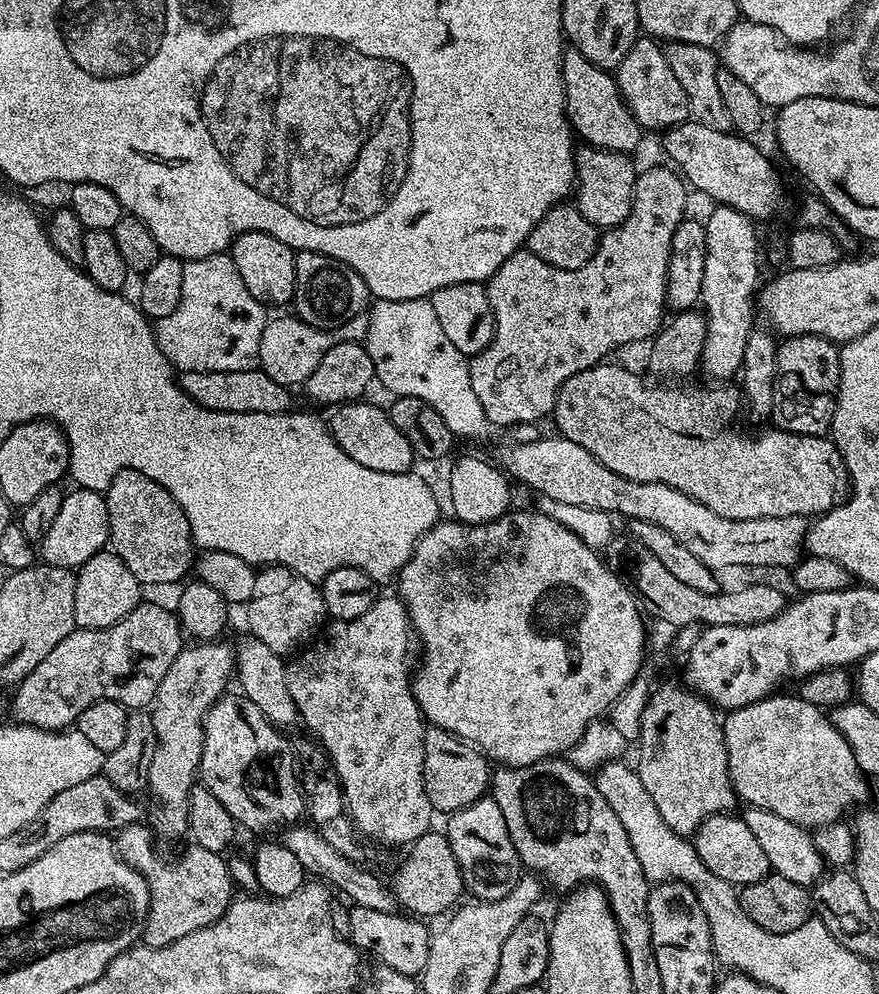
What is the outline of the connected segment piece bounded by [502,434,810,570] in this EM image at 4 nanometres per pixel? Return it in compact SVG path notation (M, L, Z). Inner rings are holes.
M559 434L544 440L518 442L513 448L506 449L502 468L513 481L521 480L546 499L590 507L617 517L625 516L628 522L641 520L662 526L662 530L670 530L694 558L702 558L702 562L713 570L736 568L739 564L744 568L788 570L802 559L805 551L804 538L810 524L803 516L753 520L722 518L694 498L682 494L682 490L674 490L662 482L634 482L622 478L622 474L614 474L614 470L606 470L594 454Z

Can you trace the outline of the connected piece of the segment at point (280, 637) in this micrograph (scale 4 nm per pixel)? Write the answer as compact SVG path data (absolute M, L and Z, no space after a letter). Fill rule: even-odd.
M269 565L257 573L254 594L246 611L251 635L281 656L287 655L286 652L298 644L305 645L317 633L320 622L325 621L327 615L323 591L313 581L302 578L284 565Z

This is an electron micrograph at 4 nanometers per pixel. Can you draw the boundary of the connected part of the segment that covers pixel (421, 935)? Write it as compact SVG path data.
M350 907L350 940L357 949L365 953L373 952L388 972L397 972L403 976L419 977L426 966L430 929L424 924L423 919L412 914L400 914L395 911L383 912L382 910Z

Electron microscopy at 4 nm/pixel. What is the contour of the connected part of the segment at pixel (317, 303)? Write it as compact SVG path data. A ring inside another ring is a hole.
M296 252L295 315L318 328L340 325L369 307L370 284L350 266L317 252Z

